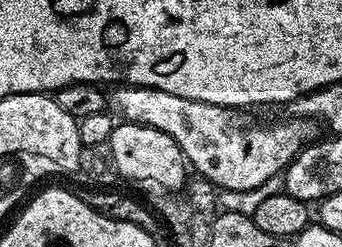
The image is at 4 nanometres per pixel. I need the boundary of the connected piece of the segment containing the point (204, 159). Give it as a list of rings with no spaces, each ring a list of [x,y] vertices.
[[[120,83],[110,93],[110,109],[117,118],[130,125],[145,125],[154,127],[170,139],[183,151],[185,162],[196,168],[195,172],[211,181],[221,190],[233,189],[236,193],[248,193],[251,189],[260,189],[271,177],[279,178],[287,169],[288,164],[295,159],[297,153],[305,145],[317,140],[317,122],[310,117],[289,116],[288,121],[276,121],[273,125],[248,125],[244,129],[244,121],[239,112],[225,109],[222,105],[211,105],[194,99],[182,99],[182,95],[170,95],[170,91],[158,91],[141,85]]]

